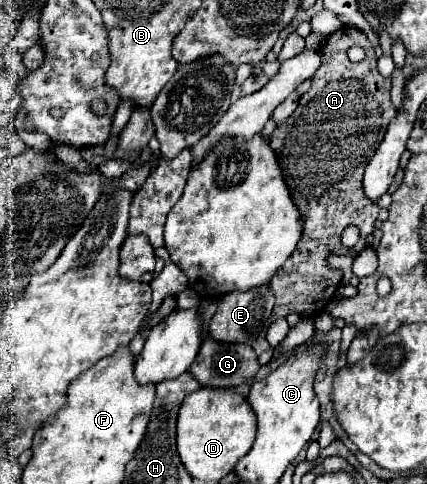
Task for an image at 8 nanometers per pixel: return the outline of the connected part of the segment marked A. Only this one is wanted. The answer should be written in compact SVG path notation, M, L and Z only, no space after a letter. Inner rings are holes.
M344 27L332 33L322 47L328 61L316 71L312 87L298 101L294 115L282 121L270 137L270 147L278 155L284 179L304 219L302 239L272 277L270 289L276 297L274 309L292 309L300 315L314 315L312 307L326 307L340 287L342 271L328 267L328 255L354 255L354 249L340 243L342 231L348 225L358 227L358 245L366 245L366 235L374 231L380 209L366 199L362 175L374 149L384 139L388 123L396 117L396 107L390 101L390 79L378 73L374 49L362 31ZM352 45L366 49L362 63L348 59L346 51Z

